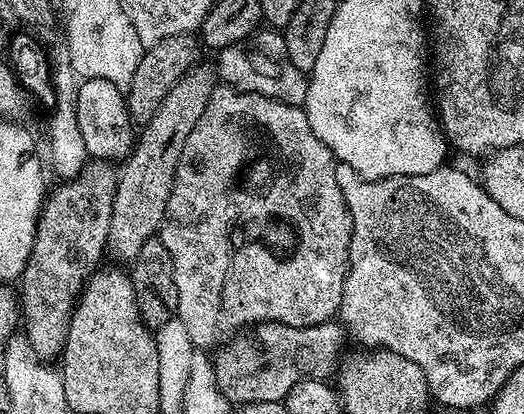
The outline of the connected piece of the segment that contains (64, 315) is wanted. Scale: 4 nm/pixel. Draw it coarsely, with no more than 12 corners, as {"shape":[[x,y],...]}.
{"shape":[[94,160],[42,202],[20,277],[32,350],[61,357],[107,255],[119,169]]}

